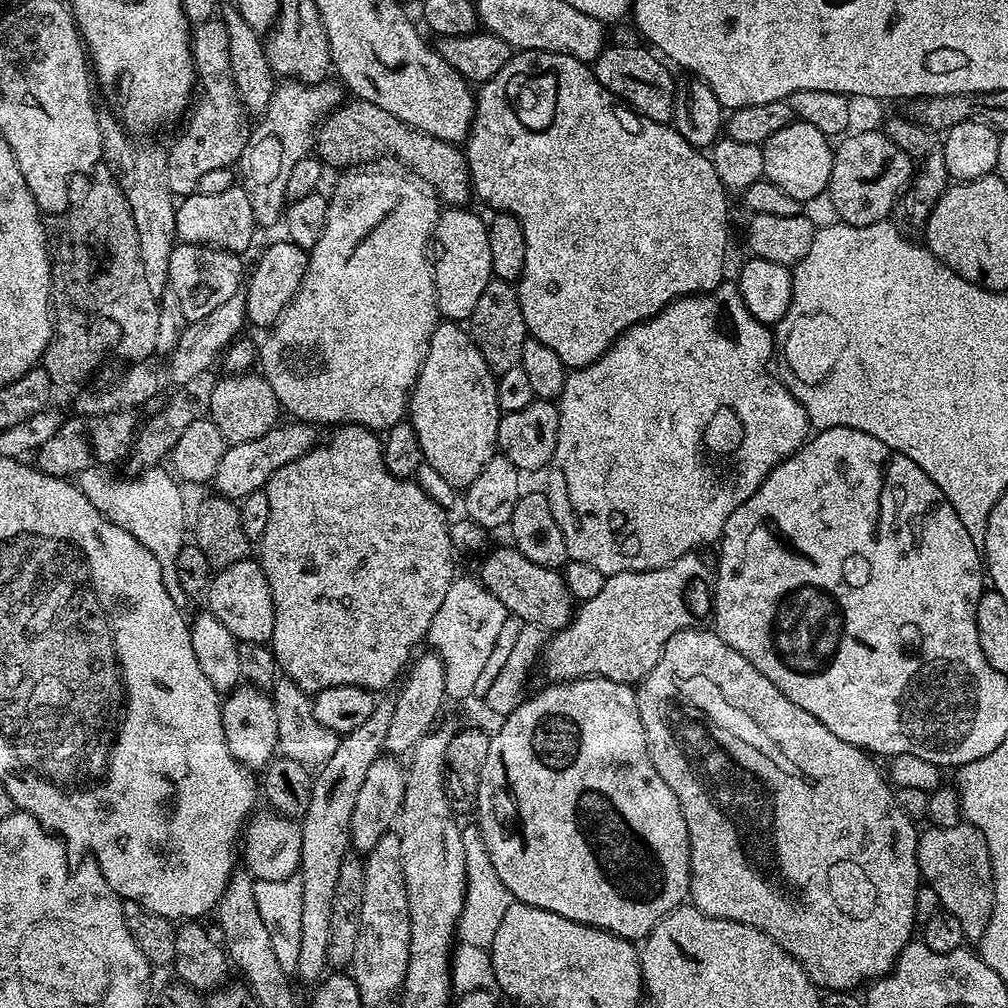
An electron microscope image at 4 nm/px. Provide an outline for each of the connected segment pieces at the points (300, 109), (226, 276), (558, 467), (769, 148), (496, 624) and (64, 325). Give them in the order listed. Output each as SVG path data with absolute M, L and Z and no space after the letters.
M299 80L277 83L268 109L248 133L248 141L238 157L238 180L250 198L257 229L272 228L281 223L286 197L286 180L294 164L310 156L314 133L321 120L341 103L341 89L335 83L301 84Z
M177 243L170 254L168 288L170 296L176 299L185 321L191 322L214 314L222 302L236 296L246 278L246 264L239 255L221 248L209 248L206 244Z
M725 282L710 293L681 296L673 300L657 316L627 328L593 364L565 375L562 394L558 398L558 442L546 469L546 495L550 510L554 510L554 522L558 522L562 538L566 538L566 550L571 559L595 566L607 578L619 572L645 572L670 566L670 562L682 558L687 552L704 550L700 548L707 544L715 545L724 533L726 518L730 518L730 514L734 514L734 510L738 510L738 506L742 506L742 502L746 502L746 498L750 498L750 494L762 486L774 466L793 456L806 443L810 436L806 410L802 410L794 394L790 394L783 379L776 377L775 380L768 373L772 360L774 364L772 332L769 325L758 322L758 318L746 310L739 287L735 283Z
M793 119L791 124L782 126L782 130L770 134L770 138L762 145L764 179L786 190L790 198L798 198L802 202L816 200L827 193L833 155L833 145L829 137L822 134L822 130L810 126L810 122Z
M453 579L445 599L428 627L427 641L431 649L443 662L446 674L446 692L449 699L462 700L472 696L479 673L483 671L497 637L509 616L500 599L495 598L488 588L477 579Z
M107 166L97 167L92 178L92 185L85 190L84 197L77 204L75 201L68 211L59 217L60 229L57 230L56 240L54 236L54 243L50 248L50 259L52 261L50 307L54 327L50 342L44 351L42 367L46 370L46 374L50 374L53 385L56 386L60 386L60 384L76 384L79 380L86 379L103 360L108 360L111 356L117 356L120 360L128 360L127 362L147 361L149 359L148 355L156 348L156 339L160 336L160 308L156 305L159 304L158 297L150 294L150 286L146 286L146 270L142 266L142 254L138 250L138 226L134 226L134 214L130 210L130 202L126 202L126 194L122 194L120 183L116 180L111 168Z

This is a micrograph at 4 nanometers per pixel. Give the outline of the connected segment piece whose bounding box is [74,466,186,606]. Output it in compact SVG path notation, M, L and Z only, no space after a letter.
M104 466L87 468L76 473L74 483L82 490L82 494L86 494L94 510L101 512L106 520L114 522L114 526L122 526L126 534L134 534L134 538L138 538L140 545L150 550L150 554L154 554L154 558L158 560L158 566L162 566L162 582L166 586L167 594L177 606L183 605L186 597L180 585L178 571L180 553L186 548L186 543L184 544L184 496L180 493L181 485L175 475L164 466L151 469L150 474L140 474L144 476L138 477L137 480L115 480L108 472L111 471Z

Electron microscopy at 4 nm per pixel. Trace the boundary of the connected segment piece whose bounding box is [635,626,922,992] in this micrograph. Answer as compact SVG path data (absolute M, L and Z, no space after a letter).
M697 626L674 634L674 638L670 638L670 642L666 642L654 670L650 670L650 674L646 674L635 689L638 718L642 718L642 730L646 730L646 742L650 750L650 758L654 762L654 770L658 770L658 774L662 774L662 782L666 782L666 786L670 786L670 790L674 790L674 798L678 798L678 806L682 806L682 818L686 818L686 830L690 838L690 870L692 871L691 903L698 911L706 913L707 916L713 916L719 920L733 920L739 924L749 924L762 930L770 938L774 938L774 942L778 942L778 946L782 946L782 950L786 950L804 967L806 974L821 990L847 992L856 990L859 984L864 986L873 980L880 979L881 976L896 967L896 960L902 954L902 950L913 939L912 928L917 927L914 902L922 883L916 857L917 825L909 816L902 814L902 810L898 810L893 785L886 779L883 771L880 773L880 768L876 765L879 763L869 753L858 746L850 746L850 742L842 742L842 738L838 738L832 731L826 730L826 726L822 726L822 722L818 722L818 718L814 718L814 714L806 714L806 710L802 710L802 706L794 706L794 702L790 702L790 698L786 698L786 694L782 694L782 690L778 690L778 686L774 686L774 682L770 682L770 678L766 678L766 674L762 674L762 670L758 670L750 661L742 658L742 654L738 654L738 650L734 650L734 646L726 646L724 639L715 630L703 632L704 630L703 627Z

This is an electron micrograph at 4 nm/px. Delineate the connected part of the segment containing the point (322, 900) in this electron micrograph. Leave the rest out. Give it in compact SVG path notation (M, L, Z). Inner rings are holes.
M377 699L370 718L366 718L362 726L341 735L338 750L330 754L325 764L319 765L312 781L310 810L306 810L300 825L302 848L298 871L302 882L302 947L298 953L295 975L304 980L319 981L326 972L326 946L330 942L330 909L334 903L334 889L338 883L338 874L342 870L342 862L350 854L354 801L358 798L358 789L361 788L362 782L366 782L366 773L370 771L370 766L374 766L376 759L384 752L386 734L390 731L395 705L395 699Z

